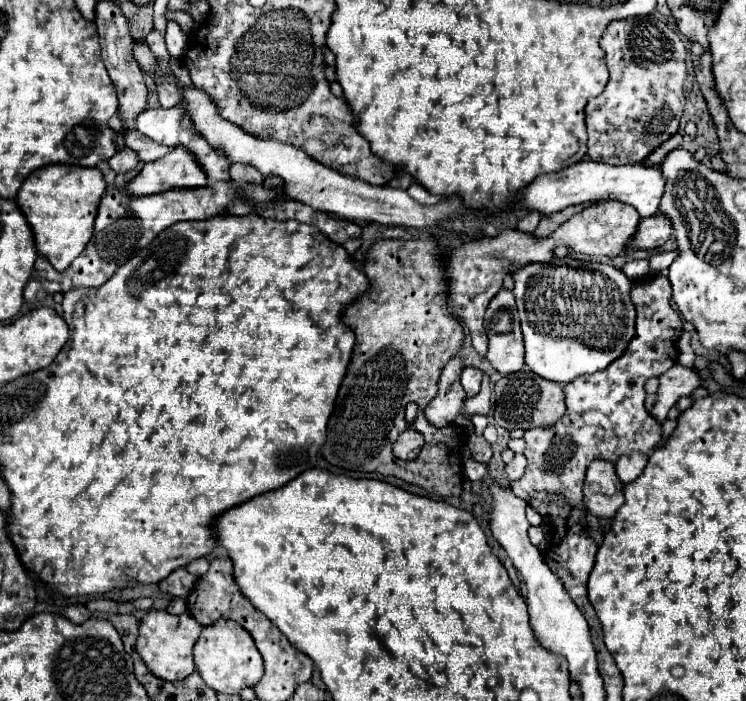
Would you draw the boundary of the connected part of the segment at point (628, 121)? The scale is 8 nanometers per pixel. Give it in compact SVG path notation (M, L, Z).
M634 18L634 20L616 20L616 22L612 22L612 24L606 28L606 32L604 32L604 36L602 36L602 40L600 40L600 48L604 50L604 60L606 60L606 66L608 66L608 70L610 70L610 80L608 80L604 92L602 92L598 98L590 100L588 106L586 106L588 156L590 156L590 160L594 160L594 162L604 162L604 164L612 164L612 166L644 162L662 142L666 142L668 138L672 138L672 136L678 132L678 128L680 128L680 118L682 118L682 110L684 110L684 80L686 80L686 56L688 56L688 52L686 52L686 48L684 48L684 42L680 40L680 36L678 36L672 28L656 28L656 26L652 26L652 22L654 22L654 20L648 22L648 20L638 20L638 18Z

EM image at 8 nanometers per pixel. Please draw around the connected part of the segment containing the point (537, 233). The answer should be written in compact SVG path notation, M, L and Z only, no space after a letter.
M580 204L580 206L570 206L570 208L566 208L566 210L562 210L562 212L558 212L558 214L550 214L550 216L542 216L542 220L540 220L540 224L538 224L538 228L532 232L532 236L534 238L546 238L546 236L550 236L560 224L564 224L572 214L576 214L578 210L582 210L582 208L586 208L586 206L590 206L590 204Z

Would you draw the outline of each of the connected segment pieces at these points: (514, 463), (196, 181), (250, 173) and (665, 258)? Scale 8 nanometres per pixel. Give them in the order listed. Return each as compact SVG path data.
M516 454L508 464L506 464L506 474L510 480L518 480L522 474L524 474L524 468L526 468L526 460L522 454Z
M174 148L152 164L144 164L140 174L128 182L124 192L132 198L140 198L174 188L202 188L206 182L208 178L200 168L196 168L196 160L192 160L192 156L182 148Z
M232 164L230 166L230 178L236 184L262 184L264 182L262 174L248 164Z
M680 250L661 252L661 254L657 253L656 256L652 256L652 258L650 258L650 262L652 262L652 270L654 270L654 272L660 272L660 270L668 268L668 266L678 258L678 254L680 254Z

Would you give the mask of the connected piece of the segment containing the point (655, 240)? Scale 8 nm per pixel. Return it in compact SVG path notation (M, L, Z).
M656 214L650 218L642 218L636 236L630 240L630 248L636 250L652 250L660 248L672 234L672 222L664 214Z

